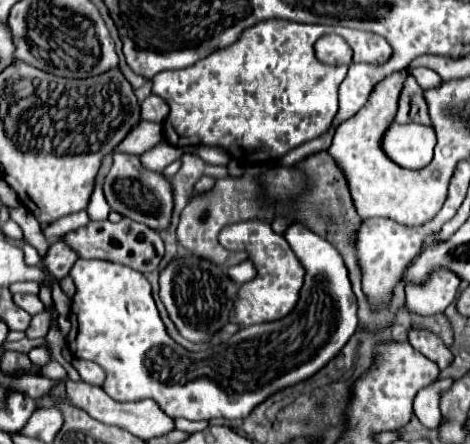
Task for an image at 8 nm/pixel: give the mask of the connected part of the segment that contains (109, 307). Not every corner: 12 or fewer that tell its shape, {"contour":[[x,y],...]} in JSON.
{"contour":[[299,222],[291,314],[207,352],[167,334],[151,284],[79,258],[67,336],[119,402],[247,418],[359,324],[337,248]]}

